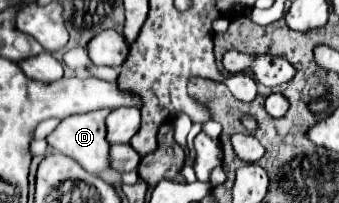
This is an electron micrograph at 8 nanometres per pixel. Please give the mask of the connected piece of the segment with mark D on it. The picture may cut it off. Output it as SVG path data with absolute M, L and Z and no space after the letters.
M93 110L87 114L77 114L77 116L69 116L63 118L61 124L47 136L47 144L51 150L61 152L65 156L75 158L77 164L81 164L87 172L91 174L99 174L101 170L109 168L107 164L107 154L109 154L109 144L105 140L105 118L111 110Z

